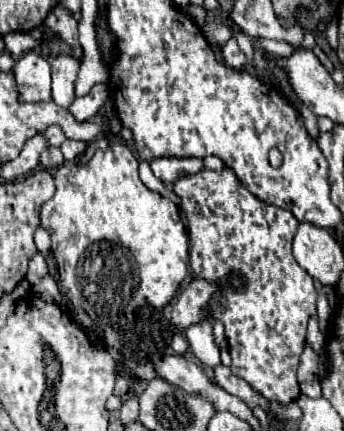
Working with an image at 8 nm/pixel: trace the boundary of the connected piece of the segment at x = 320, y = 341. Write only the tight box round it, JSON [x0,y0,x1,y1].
[306,316,326,354]

